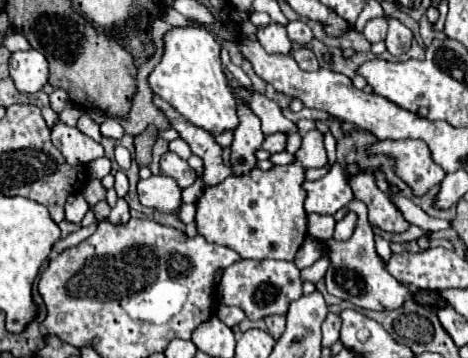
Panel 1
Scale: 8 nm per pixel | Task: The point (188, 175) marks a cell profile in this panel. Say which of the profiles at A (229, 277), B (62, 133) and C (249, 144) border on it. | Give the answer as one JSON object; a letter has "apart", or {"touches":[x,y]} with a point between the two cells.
{"A":"apart","B":"apart","C":"apart"}

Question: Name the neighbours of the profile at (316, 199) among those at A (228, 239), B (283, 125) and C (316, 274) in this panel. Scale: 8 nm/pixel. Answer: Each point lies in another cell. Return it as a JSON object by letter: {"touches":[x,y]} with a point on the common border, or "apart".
{"A":{"touches":[305,196]},"B":"apart","C":"apart"}

